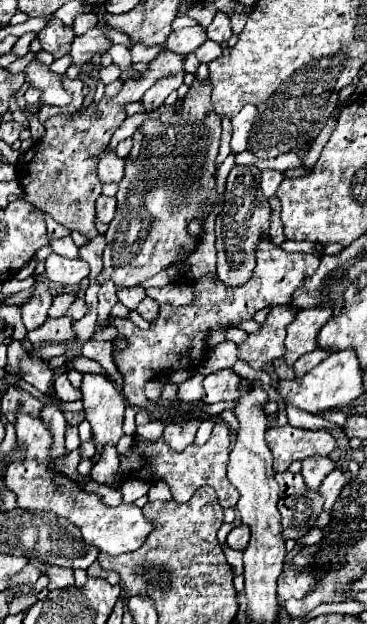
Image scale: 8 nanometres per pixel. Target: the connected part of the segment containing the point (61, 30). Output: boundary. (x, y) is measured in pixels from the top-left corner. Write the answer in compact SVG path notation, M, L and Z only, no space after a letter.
M54 18L38 32L38 40L46 52L50 52L54 58L62 58L70 52L74 32L70 26L64 26L60 20Z

